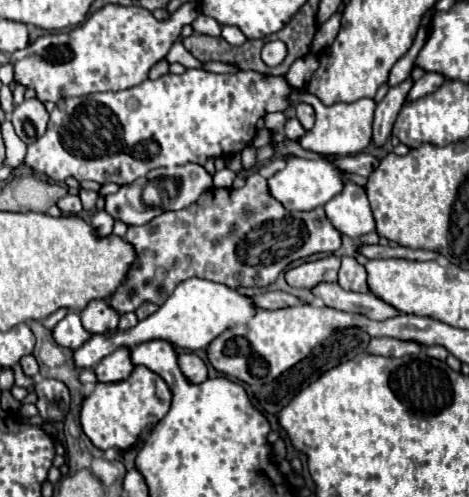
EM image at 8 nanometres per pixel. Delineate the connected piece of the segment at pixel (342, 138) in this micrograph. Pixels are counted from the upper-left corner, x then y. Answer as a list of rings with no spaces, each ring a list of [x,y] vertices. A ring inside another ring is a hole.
[[[291,90],[291,98],[299,102],[309,102],[315,108],[315,126],[311,132],[305,132],[303,138],[297,142],[311,152],[317,154],[331,154],[331,156],[349,156],[365,150],[373,142],[373,112],[375,112],[375,102],[371,98],[363,98],[351,104],[333,104],[333,106],[323,106],[317,96],[305,92],[305,90]]]

